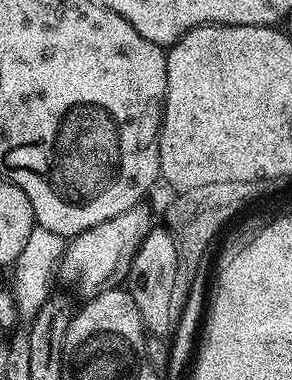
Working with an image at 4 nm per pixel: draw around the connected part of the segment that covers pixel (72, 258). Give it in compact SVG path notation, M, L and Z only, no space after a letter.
M146 205L132 209L124 209L116 217L108 221L100 221L100 225L92 225L84 233L73 236L66 244L66 252L60 262L60 279L74 286L74 291L81 297L93 297L107 286L106 283L114 274L125 276L130 270L138 247L144 241L152 226L150 211Z

